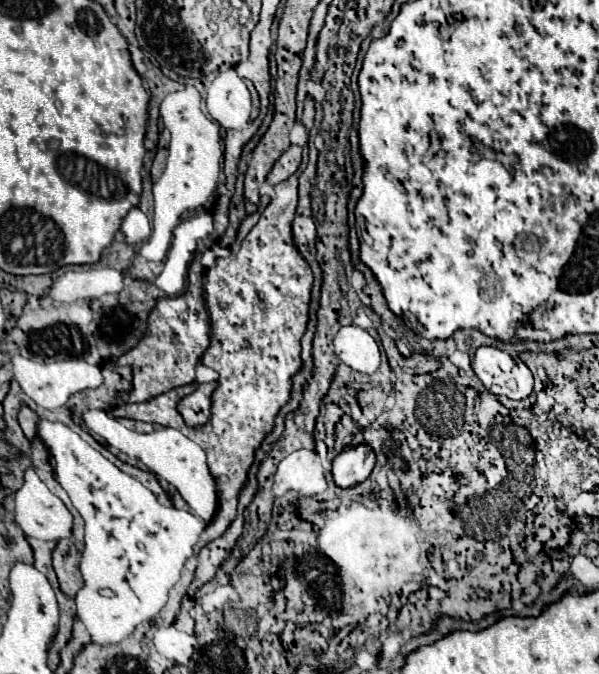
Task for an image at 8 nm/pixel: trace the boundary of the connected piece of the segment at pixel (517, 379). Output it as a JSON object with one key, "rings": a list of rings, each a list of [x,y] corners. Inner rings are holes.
{"rings":[[[480,346],[472,366],[482,384],[496,396],[522,400],[532,392],[534,378],[530,368],[500,348]]]}

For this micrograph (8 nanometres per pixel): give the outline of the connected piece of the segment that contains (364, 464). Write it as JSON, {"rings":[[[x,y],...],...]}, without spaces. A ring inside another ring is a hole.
{"rings":[[[350,444],[334,458],[334,482],[342,488],[364,482],[370,476],[374,464],[376,452],[368,444]]]}

